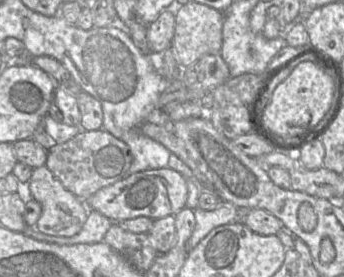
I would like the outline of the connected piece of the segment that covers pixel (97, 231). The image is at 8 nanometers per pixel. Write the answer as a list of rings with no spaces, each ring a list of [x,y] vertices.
[[[88,210],[88,216],[82,229],[74,236],[51,236],[39,232],[34,227],[27,227],[23,234],[38,241],[58,245],[94,244],[103,241],[113,222],[95,210]]]

